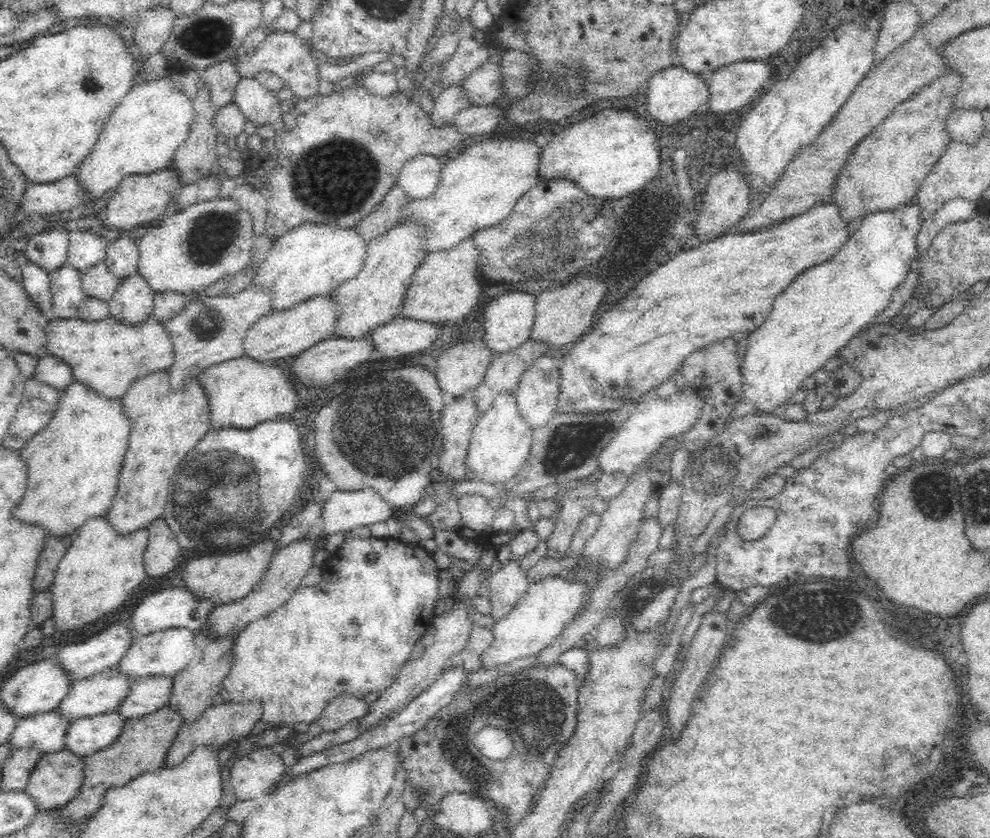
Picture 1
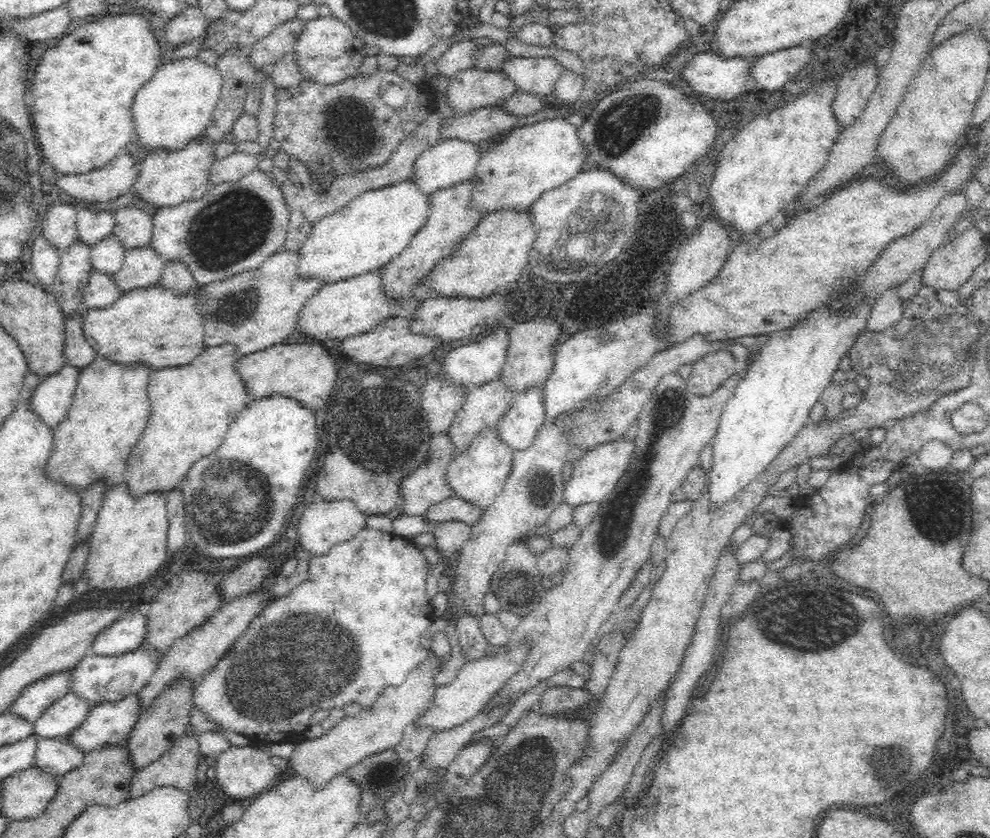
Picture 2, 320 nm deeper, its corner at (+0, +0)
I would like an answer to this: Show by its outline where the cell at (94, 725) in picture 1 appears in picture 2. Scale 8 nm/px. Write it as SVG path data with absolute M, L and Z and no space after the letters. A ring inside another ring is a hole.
M39 737L34 760L35 766L61 776L78 768L86 755L87 752L68 737Z

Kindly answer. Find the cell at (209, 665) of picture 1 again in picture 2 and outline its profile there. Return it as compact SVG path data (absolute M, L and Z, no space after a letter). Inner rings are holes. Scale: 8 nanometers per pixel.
M184 675L176 677L141 713L132 734L125 741L132 753L136 768L158 760L174 746L176 738L182 736L190 726L190 710L194 708L194 684L197 680Z

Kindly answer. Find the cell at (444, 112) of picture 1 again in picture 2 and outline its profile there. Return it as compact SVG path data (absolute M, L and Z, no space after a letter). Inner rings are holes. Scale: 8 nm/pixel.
M468 69L450 77L446 94L446 105L454 114L466 114L472 110L500 104L506 98L510 98L516 92L515 86L507 76L499 71L480 71Z

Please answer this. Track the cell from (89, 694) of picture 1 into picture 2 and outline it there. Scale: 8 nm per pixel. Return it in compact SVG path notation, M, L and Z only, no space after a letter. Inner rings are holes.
M70 691L35 720L34 733L42 738L68 737L86 720L95 705L88 697Z

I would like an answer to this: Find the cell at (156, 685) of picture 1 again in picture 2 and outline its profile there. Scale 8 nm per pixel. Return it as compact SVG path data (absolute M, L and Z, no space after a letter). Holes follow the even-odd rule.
M135 694L96 704L68 739L86 752L105 744L125 742L143 711L140 700L140 695Z

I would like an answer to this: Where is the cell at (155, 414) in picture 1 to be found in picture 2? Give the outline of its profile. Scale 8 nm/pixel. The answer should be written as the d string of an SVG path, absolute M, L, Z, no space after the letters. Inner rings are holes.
M231 344L205 348L192 362L182 366L153 369L149 374L147 395L150 412L142 436L127 460L125 486L132 499L142 499L152 492L168 493L176 489L189 468L222 444L224 435L235 416L250 402L233 364L240 356L233 354Z

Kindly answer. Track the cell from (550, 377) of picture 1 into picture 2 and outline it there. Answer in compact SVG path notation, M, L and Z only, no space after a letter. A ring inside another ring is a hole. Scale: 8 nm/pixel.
M542 385L518 392L515 401L498 422L498 435L516 451L528 448L538 430L548 421Z

